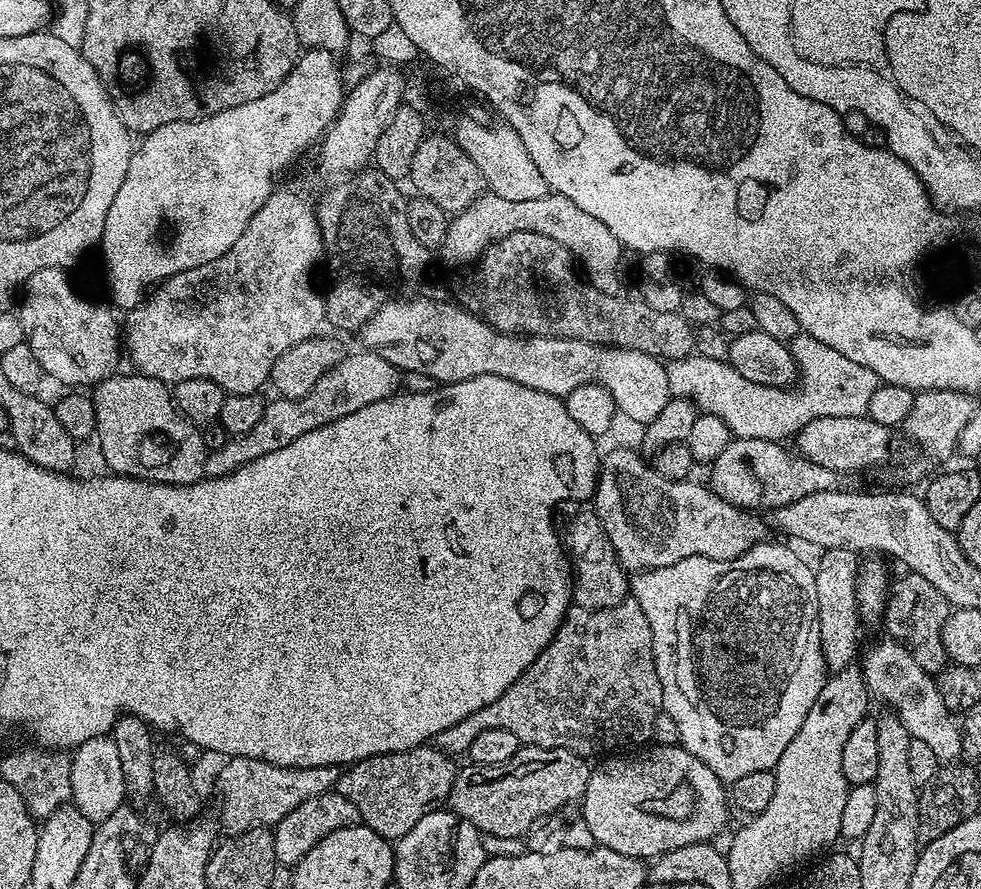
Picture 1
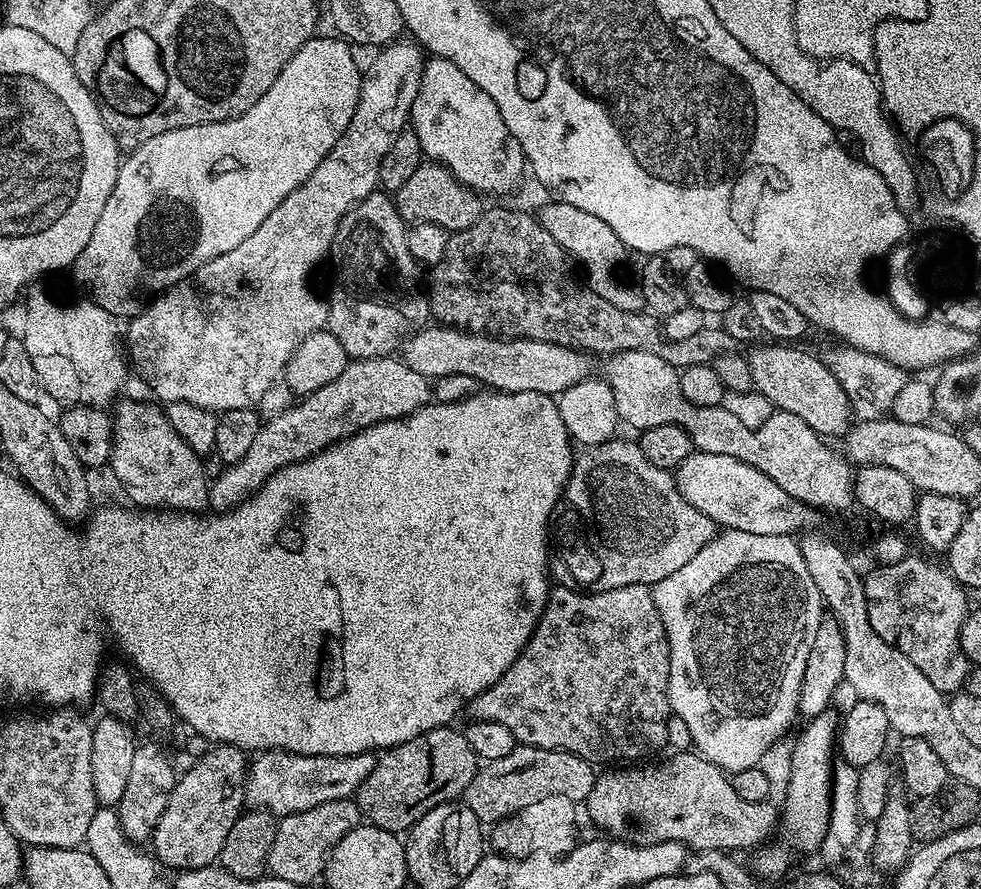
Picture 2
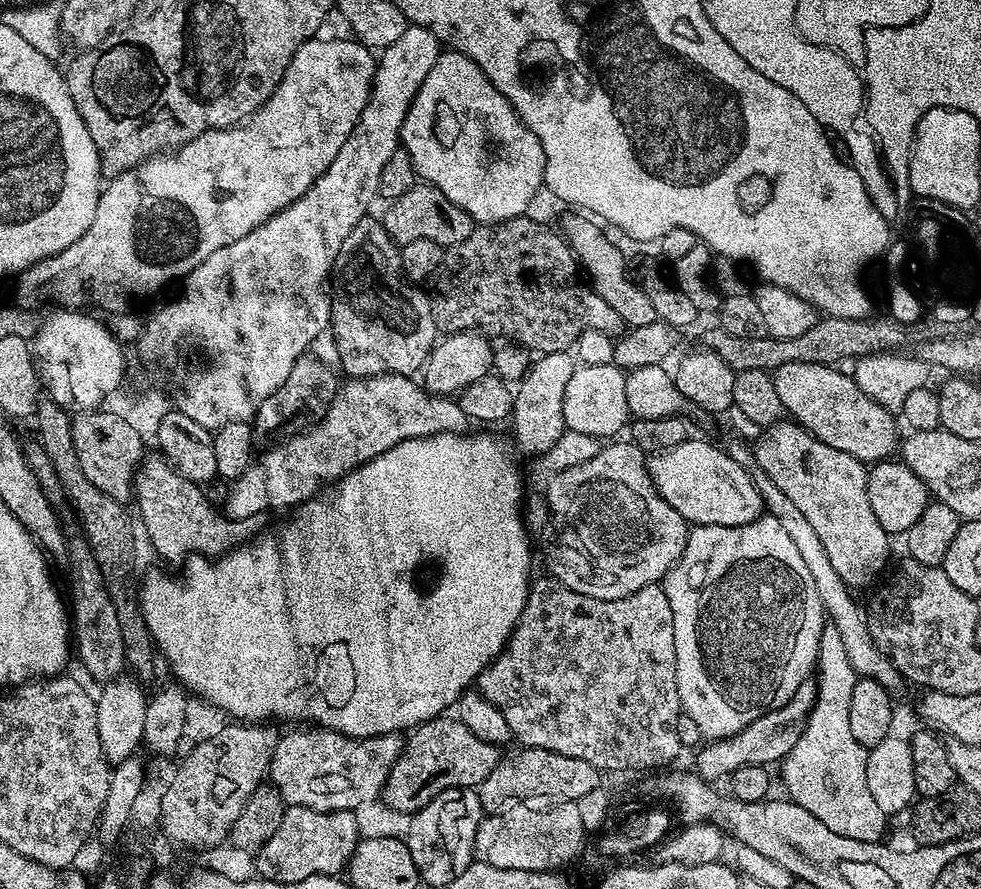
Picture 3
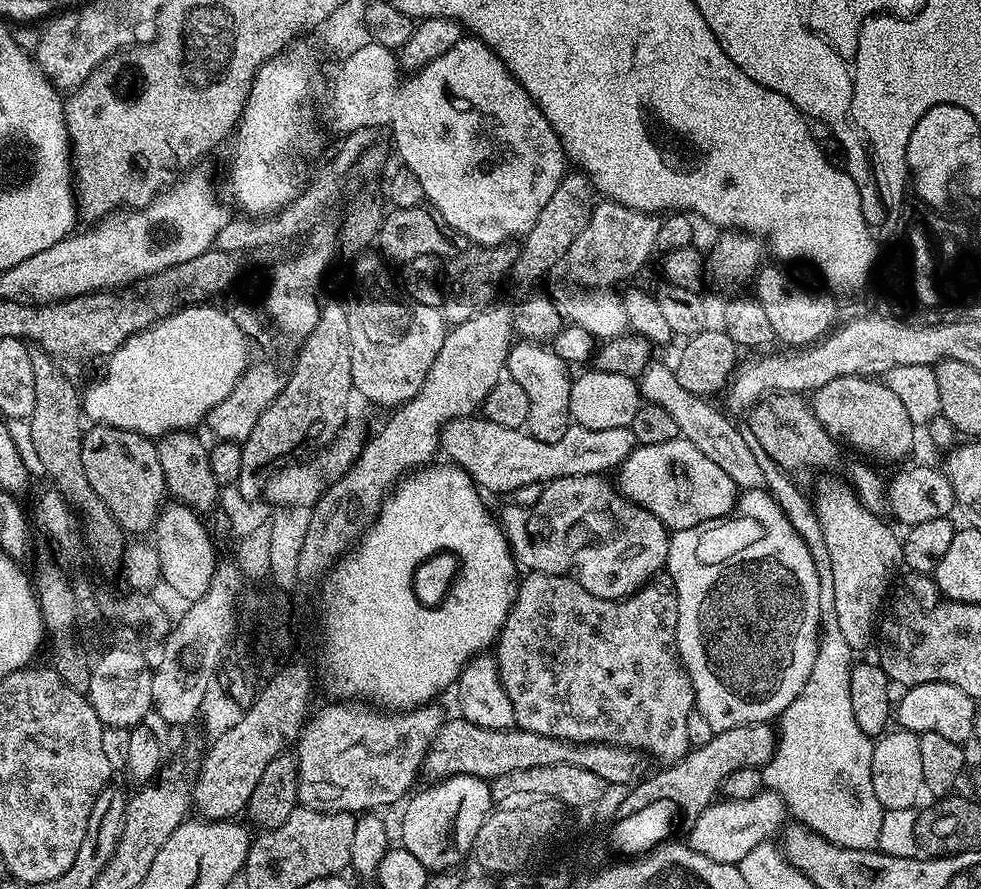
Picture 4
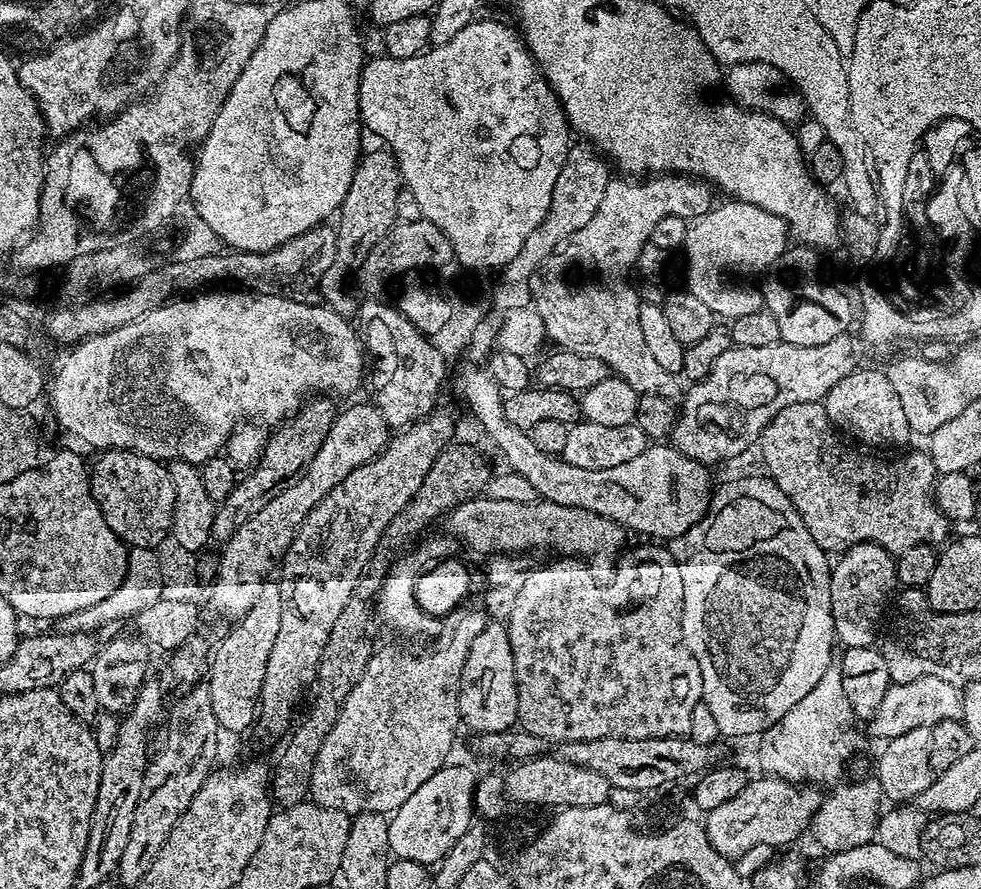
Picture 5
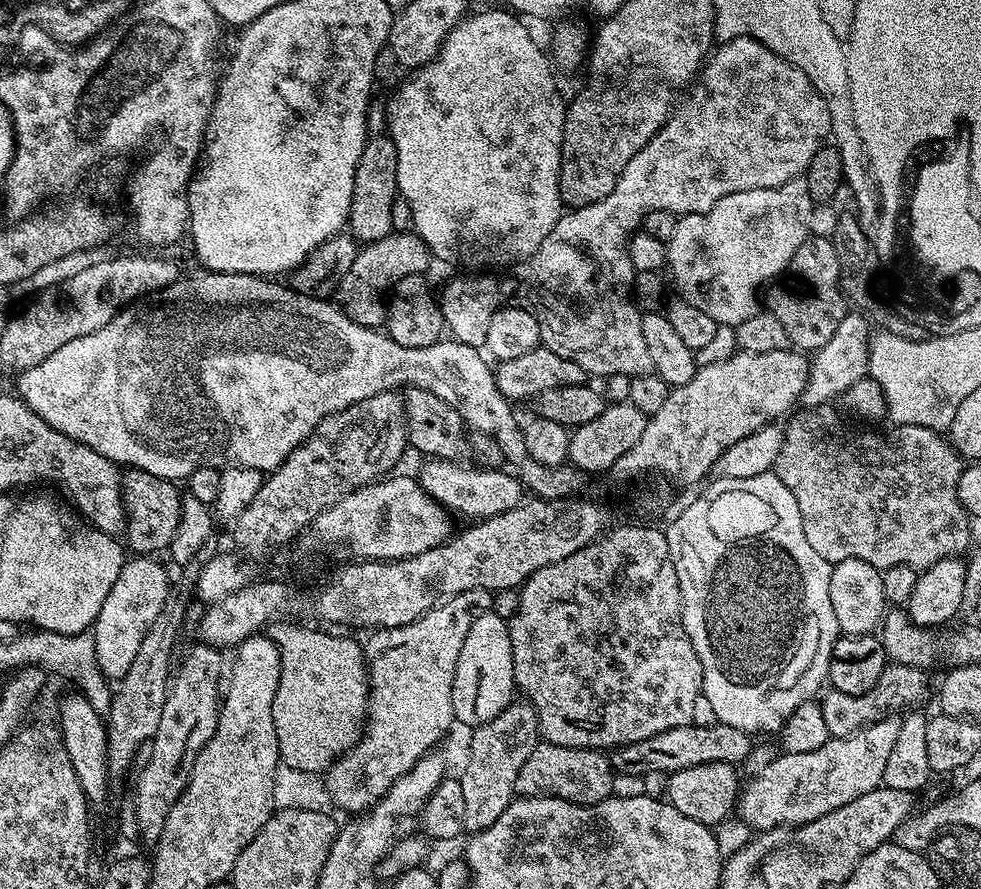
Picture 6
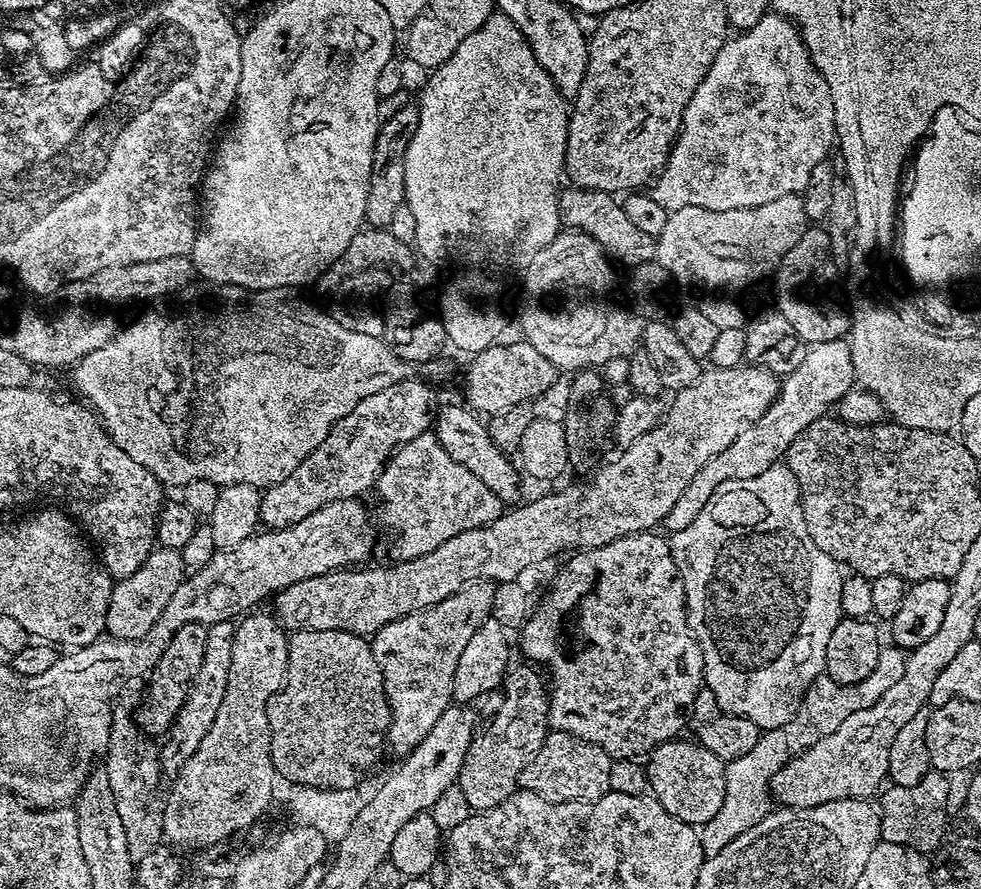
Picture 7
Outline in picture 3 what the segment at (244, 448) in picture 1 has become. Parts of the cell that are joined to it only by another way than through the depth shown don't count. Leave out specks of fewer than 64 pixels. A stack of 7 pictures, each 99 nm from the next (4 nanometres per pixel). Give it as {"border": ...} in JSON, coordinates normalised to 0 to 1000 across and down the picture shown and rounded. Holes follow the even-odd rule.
{"border":[[[385,421],[384,423],[374,423],[368,427],[362,425],[356,426],[355,432],[348,431],[343,438],[343,447],[336,452],[336,457],[332,461],[330,471],[323,472],[321,477],[293,492],[286,494],[284,497],[278,498],[272,506],[264,510],[263,516],[258,520],[251,529],[251,533],[247,533],[235,546],[236,549],[232,553],[232,564],[226,568],[226,576],[233,585],[254,583],[255,578],[264,578],[266,576],[276,577],[277,571],[294,571],[293,574],[301,573],[303,569],[310,566],[311,562],[317,562],[319,558],[323,557],[335,542],[341,542],[347,537],[359,531],[360,528],[366,522],[372,522],[374,517],[380,517],[385,511],[389,511],[393,506],[398,506],[406,497],[411,495],[421,495],[427,490],[441,490],[448,486],[467,486],[470,488],[478,485],[479,471],[468,459],[464,449],[458,448],[456,444],[441,444],[437,440],[433,439],[425,429],[418,423],[411,423],[410,421]]]}

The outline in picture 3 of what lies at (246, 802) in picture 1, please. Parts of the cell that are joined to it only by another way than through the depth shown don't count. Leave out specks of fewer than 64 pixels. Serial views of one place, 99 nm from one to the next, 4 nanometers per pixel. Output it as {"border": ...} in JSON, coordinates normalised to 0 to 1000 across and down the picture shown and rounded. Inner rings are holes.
{"border":[[[302,817],[299,823],[291,822],[275,853],[272,876],[276,885],[283,889],[291,906],[303,904],[316,911],[339,913],[340,911],[360,911],[369,902],[384,899],[393,884],[393,875],[398,875],[398,866],[402,857],[406,857],[408,845],[412,841],[413,829],[399,823],[388,828],[378,828],[362,832],[360,828],[350,828],[338,819],[325,817]]]}

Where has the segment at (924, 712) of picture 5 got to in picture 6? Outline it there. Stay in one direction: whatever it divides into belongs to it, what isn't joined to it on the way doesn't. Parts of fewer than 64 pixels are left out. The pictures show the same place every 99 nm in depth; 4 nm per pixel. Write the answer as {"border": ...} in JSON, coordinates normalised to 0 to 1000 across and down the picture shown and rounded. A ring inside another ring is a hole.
{"border":[[[906,746],[899,754],[895,767],[891,767],[891,772],[883,776],[883,781],[872,783],[871,781],[858,781],[851,776],[841,777],[840,787],[837,786],[835,793],[845,829],[865,828],[877,819],[882,819],[884,814],[902,810],[905,805],[920,802],[937,793],[934,791],[941,785],[942,777],[946,774],[946,765],[942,760],[945,759],[937,751]]]}

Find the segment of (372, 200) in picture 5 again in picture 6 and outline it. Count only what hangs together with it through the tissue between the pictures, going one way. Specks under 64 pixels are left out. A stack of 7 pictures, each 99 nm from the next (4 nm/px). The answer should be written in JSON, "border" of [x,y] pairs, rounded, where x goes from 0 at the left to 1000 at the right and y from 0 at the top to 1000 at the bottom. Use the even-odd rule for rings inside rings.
{"border":[[[390,151],[380,153],[371,165],[361,207],[361,223],[357,232],[354,255],[364,271],[379,274],[399,263],[398,236],[402,236],[402,227],[406,223],[406,169],[399,153]]]}

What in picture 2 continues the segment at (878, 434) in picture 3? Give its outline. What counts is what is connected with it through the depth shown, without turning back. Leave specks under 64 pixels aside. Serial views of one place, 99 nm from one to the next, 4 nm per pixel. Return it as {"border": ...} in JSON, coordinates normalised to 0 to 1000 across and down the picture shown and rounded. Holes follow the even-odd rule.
{"border":[[[801,385],[777,388],[761,397],[768,438],[781,447],[792,462],[813,466],[827,483],[841,493],[854,493],[863,486],[869,477],[869,458],[861,439],[839,404]]]}

